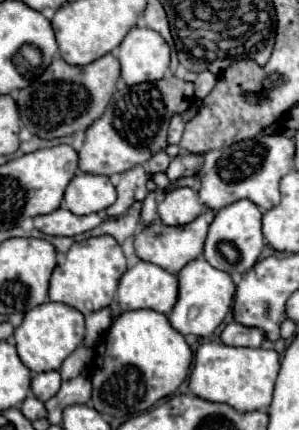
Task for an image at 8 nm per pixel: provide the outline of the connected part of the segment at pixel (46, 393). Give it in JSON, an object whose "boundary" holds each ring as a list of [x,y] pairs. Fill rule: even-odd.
{"boundary":[[[47,371],[47,373],[39,373],[39,375],[33,375],[33,381],[31,381],[31,391],[37,399],[41,401],[49,401],[61,387],[61,375],[59,371]]]}

